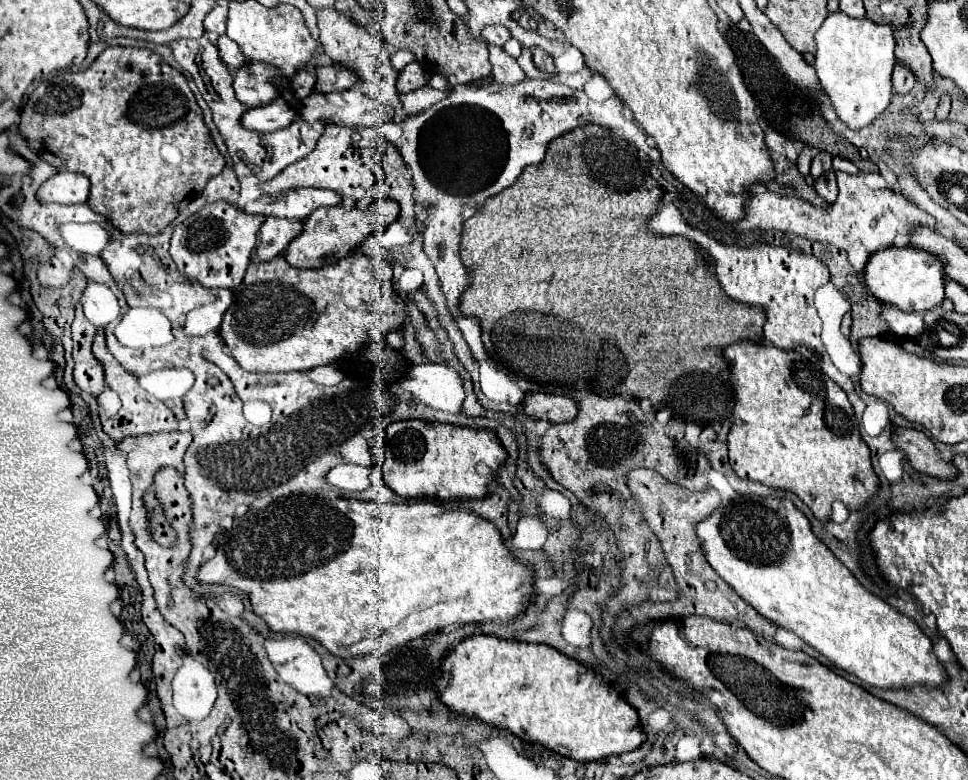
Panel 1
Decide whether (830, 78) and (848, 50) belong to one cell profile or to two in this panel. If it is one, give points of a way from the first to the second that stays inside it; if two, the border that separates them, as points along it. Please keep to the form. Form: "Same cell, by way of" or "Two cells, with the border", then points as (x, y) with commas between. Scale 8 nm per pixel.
Same cell, by way of (842, 62)

